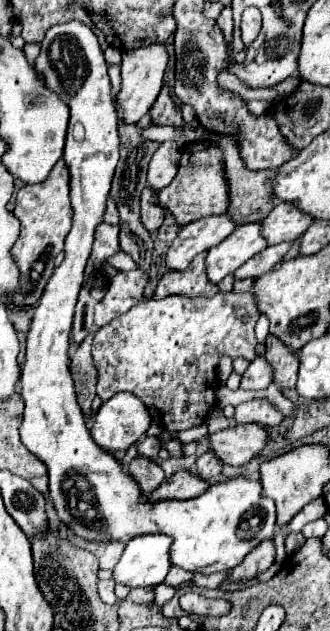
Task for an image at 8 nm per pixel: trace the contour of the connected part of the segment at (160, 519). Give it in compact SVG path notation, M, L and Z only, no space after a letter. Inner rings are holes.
M70 21L62 25L54 25L48 29L42 51L36 59L36 73L44 79L44 85L48 85L48 91L56 93L70 109L70 118L66 135L66 147L64 147L64 161L70 167L70 199L74 209L74 223L72 229L64 241L64 261L54 269L52 277L48 279L44 293L34 307L32 313L32 327L28 333L26 343L26 361L20 373L22 381L22 397L24 397L24 421L20 425L20 437L22 443L28 447L30 453L34 453L40 461L46 463L48 475L50 475L50 493L48 497L54 503L56 515L62 523L66 523L74 535L88 539L88 541L128 541L138 537L140 533L166 533L172 537L170 547L170 563L178 565L186 571L228 571L236 567L254 547L258 547L264 539L270 539L274 535L274 523L276 523L276 509L274 501L260 495L262 485L260 481L250 481L246 477L232 477L226 483L212 485L206 493L200 497L178 501L178 499L166 499L166 501L148 501L144 493L140 491L140 485L132 481L132 477L124 471L120 461L106 453L102 447L94 443L90 437L82 409L76 401L74 393L74 381L68 369L68 343L70 343L70 327L74 317L76 299L84 281L84 267L90 257L90 249L94 243L94 231L96 225L102 223L104 211L106 211L106 199L112 183L112 175L118 163L118 147L120 147L120 135L118 135L118 111L116 103L110 93L110 79L108 79L108 65L104 61L104 53L100 51L98 39L90 27L86 27L80 21ZM76 125L84 125L84 139L74 139L73 130ZM258 509L258 521L244 521L248 511Z

